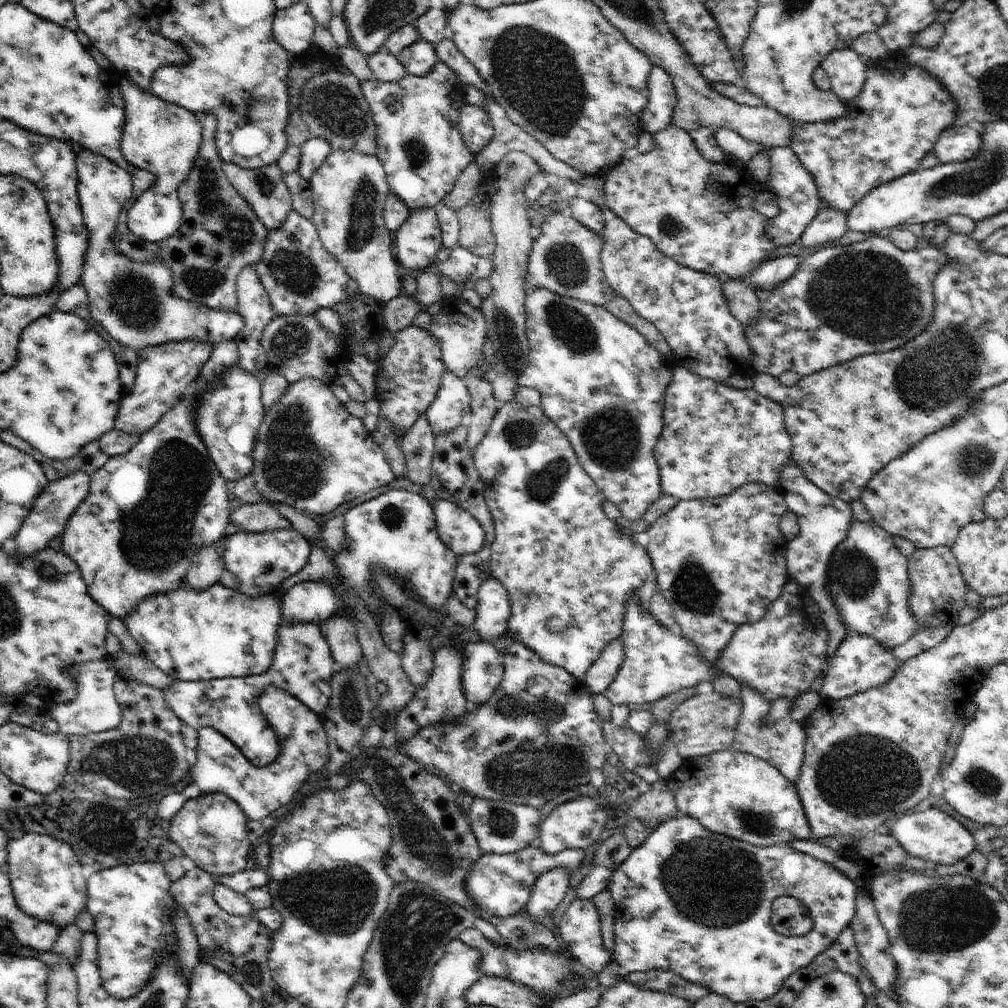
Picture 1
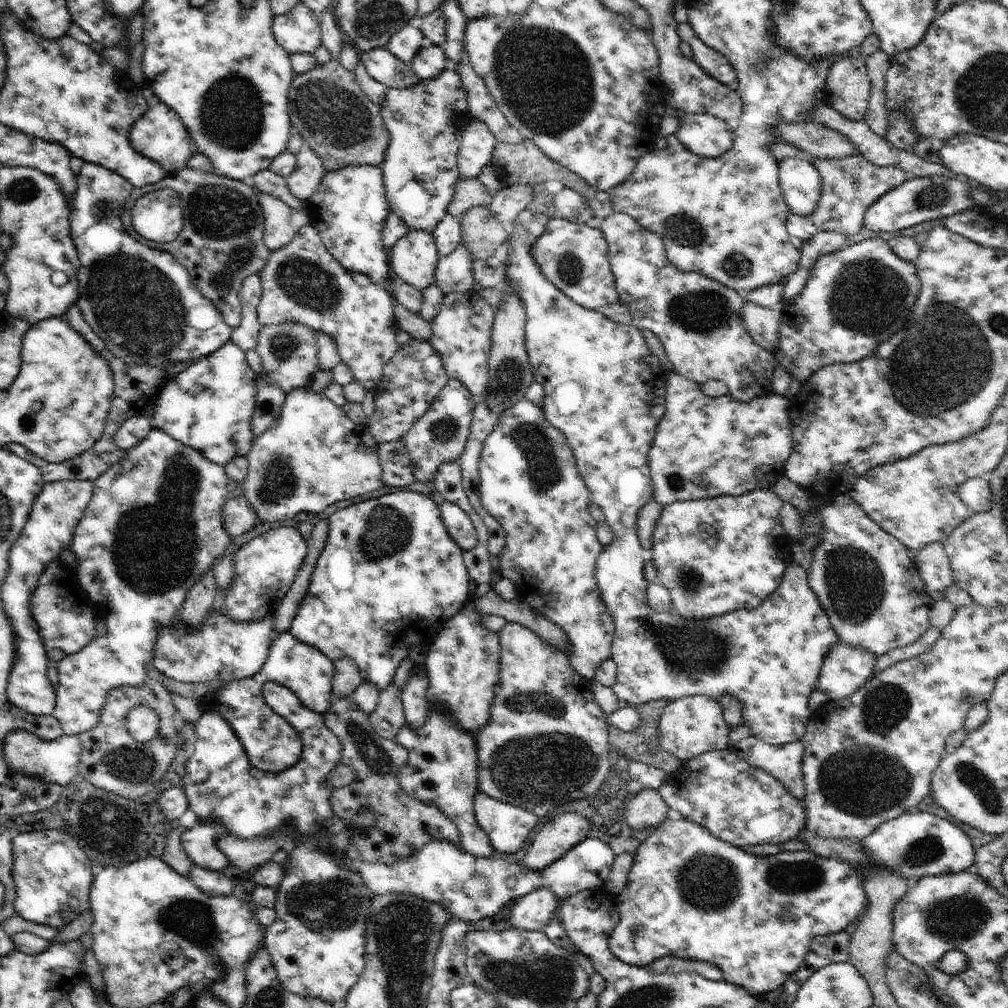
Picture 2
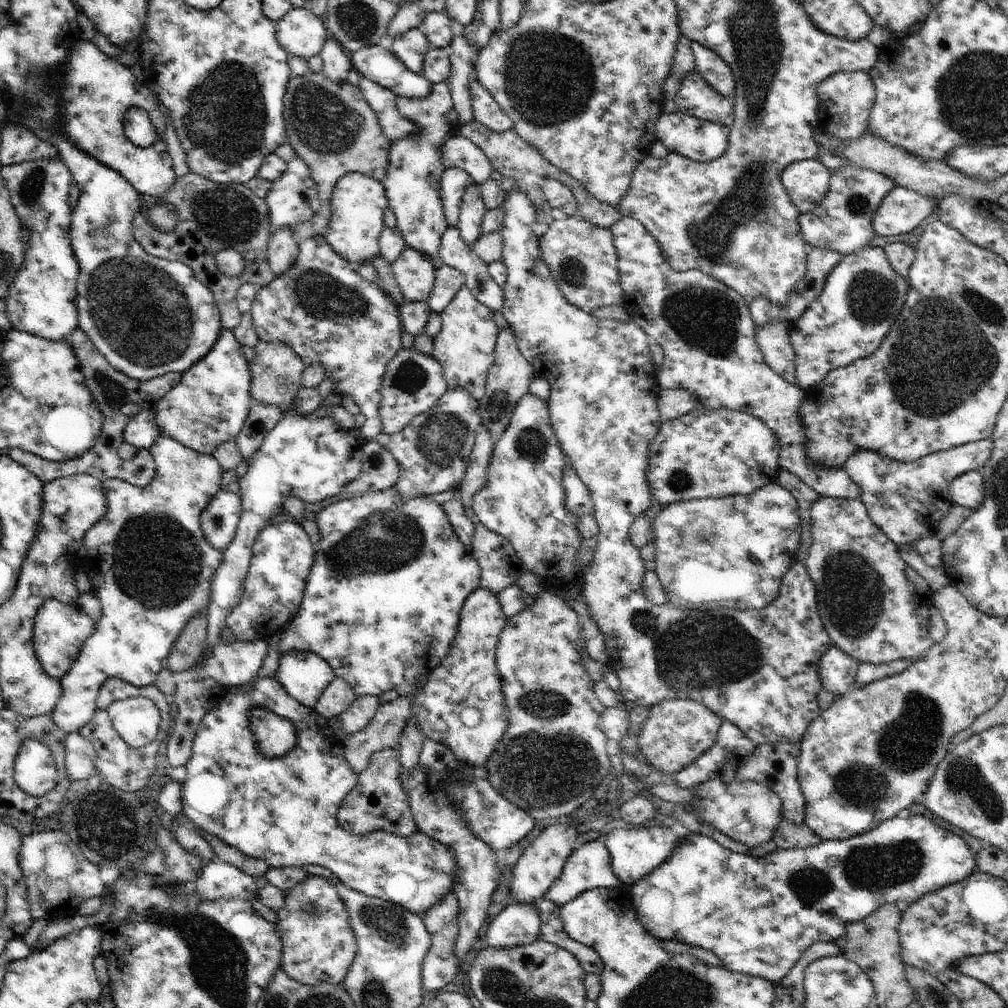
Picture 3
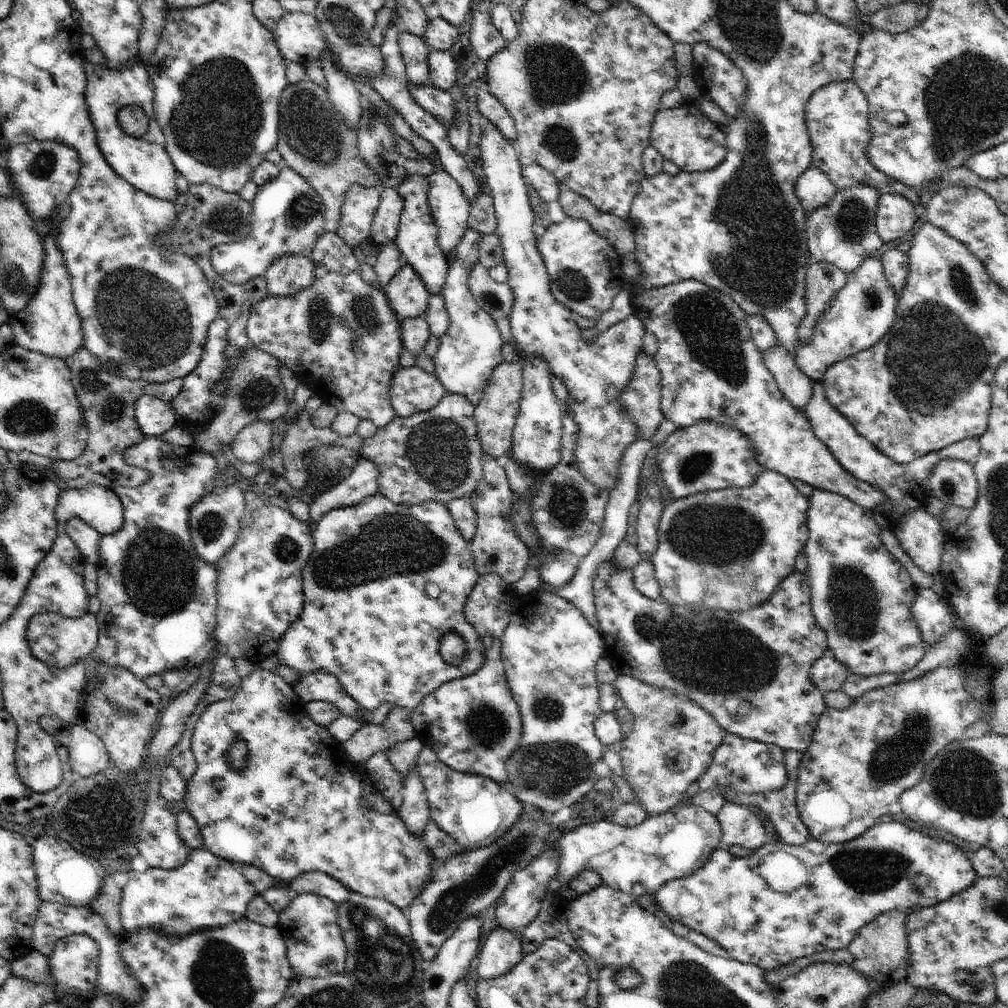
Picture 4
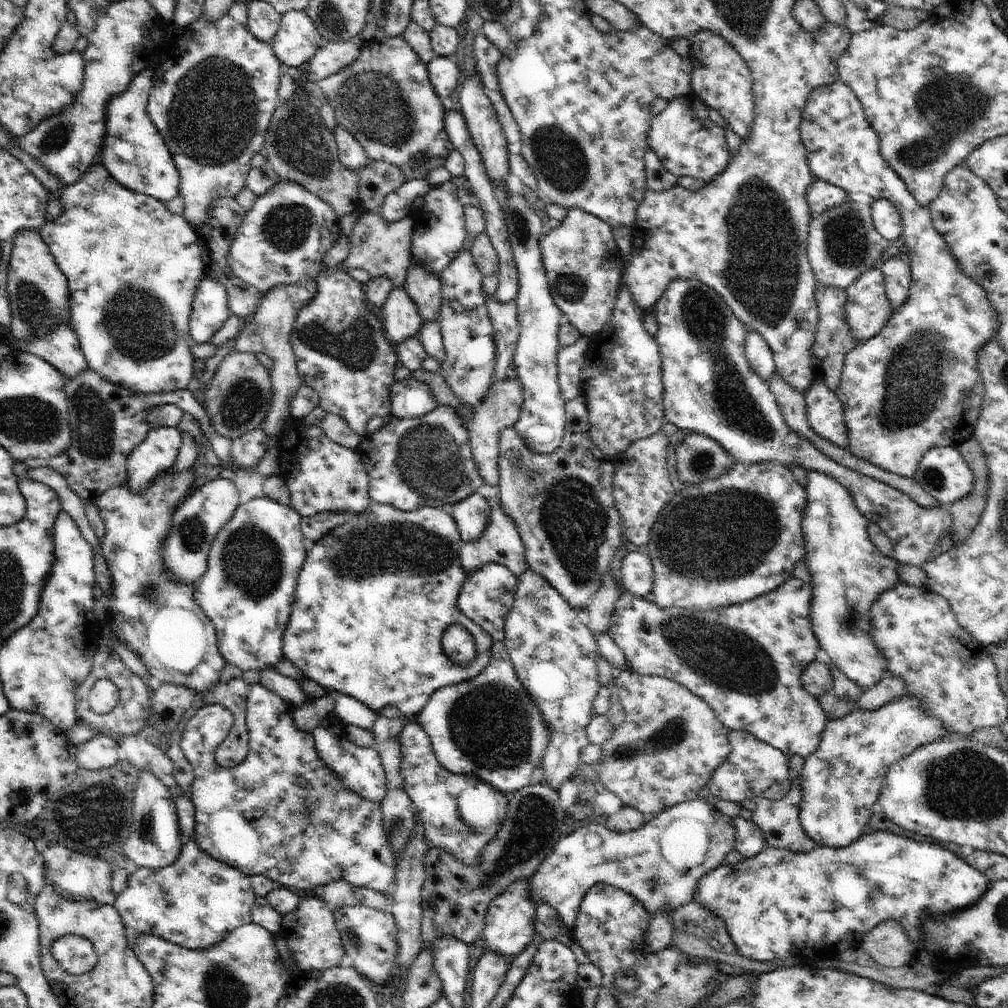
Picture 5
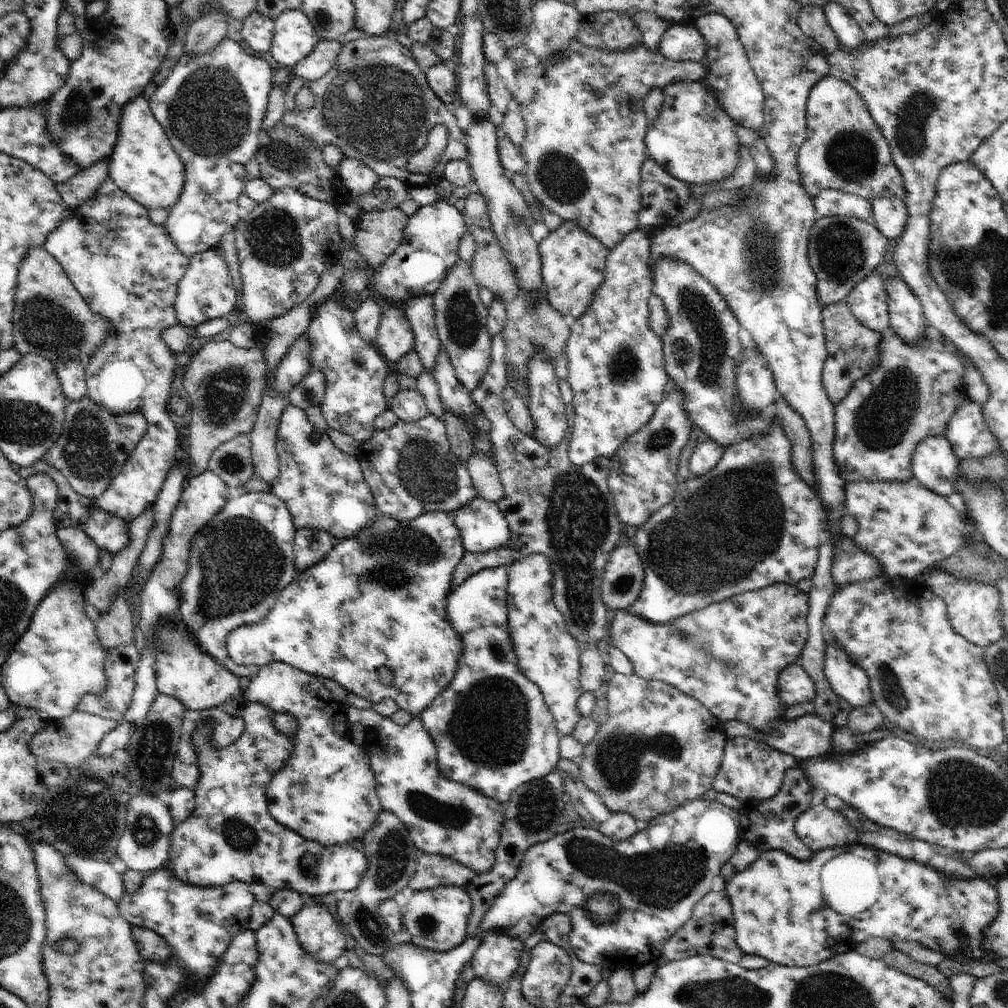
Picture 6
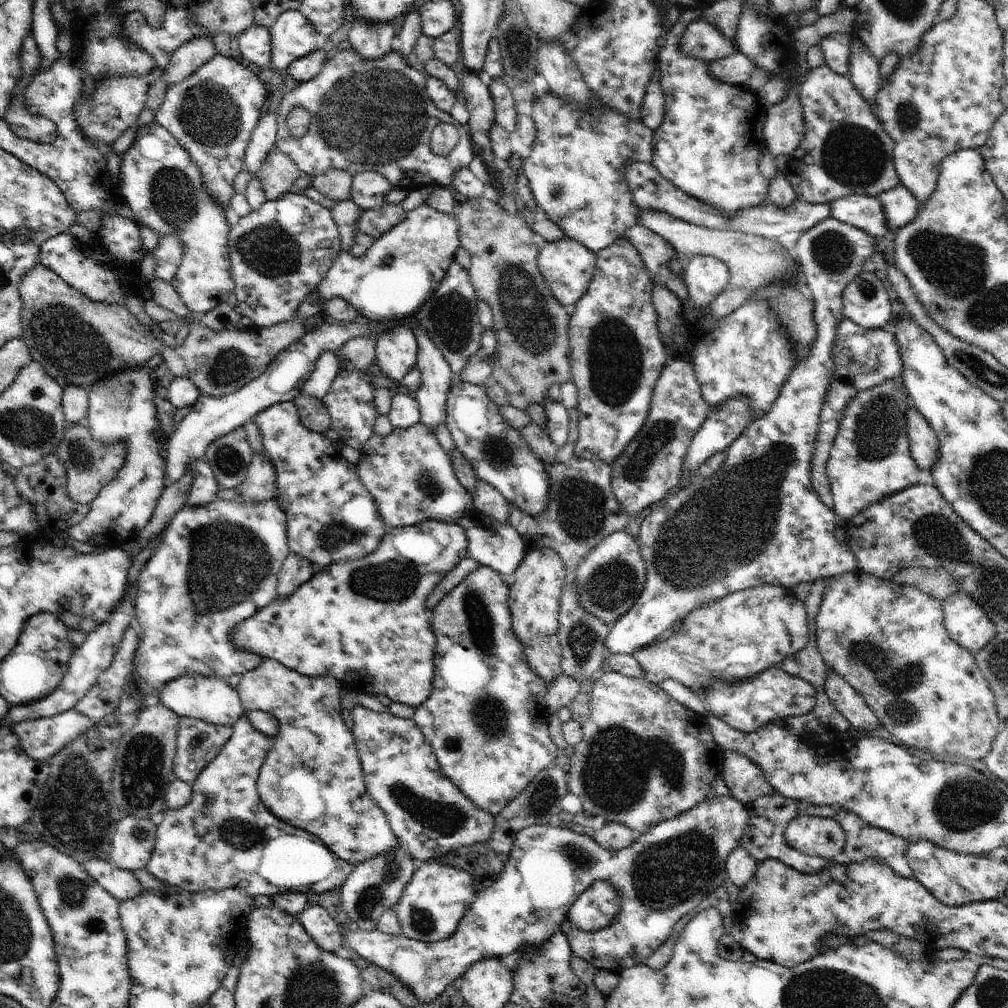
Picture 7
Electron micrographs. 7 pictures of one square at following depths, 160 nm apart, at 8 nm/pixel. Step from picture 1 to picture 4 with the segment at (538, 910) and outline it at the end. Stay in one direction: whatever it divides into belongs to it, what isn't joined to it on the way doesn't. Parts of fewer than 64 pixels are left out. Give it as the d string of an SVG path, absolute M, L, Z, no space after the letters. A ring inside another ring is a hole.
M498 925L480 946L478 964L479 979L489 979L503 975L509 971L523 957L523 936L522 932L508 930L502 925Z

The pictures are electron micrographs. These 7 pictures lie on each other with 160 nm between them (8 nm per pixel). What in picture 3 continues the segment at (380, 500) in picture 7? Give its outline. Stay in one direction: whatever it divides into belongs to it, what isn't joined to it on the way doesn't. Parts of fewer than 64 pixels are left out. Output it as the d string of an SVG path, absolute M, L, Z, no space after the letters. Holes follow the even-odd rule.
M454 387L448 388L430 410L414 418L400 432L393 435L385 435L381 432L378 436L375 436L374 439L385 447L388 447L394 458L399 462L401 471L398 482L393 488L394 492L407 499L408 497L447 494L454 491L456 487L459 488L466 467L469 465L469 456L475 443L476 433L480 428L481 414L479 401L466 389Z

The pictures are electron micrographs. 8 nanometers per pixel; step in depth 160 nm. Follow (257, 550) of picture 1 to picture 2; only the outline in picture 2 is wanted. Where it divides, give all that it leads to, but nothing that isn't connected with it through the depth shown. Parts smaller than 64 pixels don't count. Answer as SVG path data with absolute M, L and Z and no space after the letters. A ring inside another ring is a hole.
M291 526L272 528L241 546L235 552L235 573L225 592L224 610L230 618L250 622L275 615L306 558L308 547L301 532Z

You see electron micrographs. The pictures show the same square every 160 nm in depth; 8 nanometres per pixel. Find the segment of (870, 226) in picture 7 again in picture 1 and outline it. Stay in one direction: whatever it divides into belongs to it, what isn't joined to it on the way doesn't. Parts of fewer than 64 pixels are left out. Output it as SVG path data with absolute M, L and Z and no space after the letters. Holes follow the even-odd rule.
M776 147L770 150L771 181L768 185L771 187L768 192L773 192L779 204L779 215L768 218L763 233L775 244L780 246L795 246L806 227L814 220L818 209L822 205L819 197L815 178L802 166L798 157L790 147Z

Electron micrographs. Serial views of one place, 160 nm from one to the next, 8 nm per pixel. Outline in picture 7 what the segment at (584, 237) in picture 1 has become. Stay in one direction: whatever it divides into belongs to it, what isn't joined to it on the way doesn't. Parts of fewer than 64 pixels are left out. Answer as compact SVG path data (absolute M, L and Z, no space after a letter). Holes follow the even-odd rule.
M566 234L558 240L547 242L539 250L538 268L546 279L549 291L562 306L574 306L584 296L596 270L597 256L597 253Z

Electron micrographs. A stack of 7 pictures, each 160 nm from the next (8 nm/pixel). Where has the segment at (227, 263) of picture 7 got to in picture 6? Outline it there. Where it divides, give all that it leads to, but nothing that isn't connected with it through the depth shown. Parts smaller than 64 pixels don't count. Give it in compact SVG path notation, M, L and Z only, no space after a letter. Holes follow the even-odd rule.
M143 94L122 107L117 133L113 154L109 156L108 178L149 212L155 208L171 209L184 188L185 166ZM216 248L208 249L192 256L188 270L182 280L179 280L175 302L177 320L185 327L190 326L197 330L206 321L232 317L238 308L237 300L238 295L226 261Z

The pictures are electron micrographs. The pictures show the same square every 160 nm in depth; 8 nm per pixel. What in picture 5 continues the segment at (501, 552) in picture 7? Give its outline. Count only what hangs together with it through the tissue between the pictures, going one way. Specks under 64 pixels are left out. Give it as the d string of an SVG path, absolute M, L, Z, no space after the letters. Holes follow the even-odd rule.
M472 494L469 498L452 505L449 514L456 522L458 533L464 544L476 542L490 522L490 504L480 494Z

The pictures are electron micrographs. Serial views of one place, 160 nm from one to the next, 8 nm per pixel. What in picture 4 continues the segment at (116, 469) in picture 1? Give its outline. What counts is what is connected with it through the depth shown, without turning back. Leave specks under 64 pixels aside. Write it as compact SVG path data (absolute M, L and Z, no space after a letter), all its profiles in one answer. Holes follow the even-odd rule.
M148 437L138 444L129 446L123 454L124 460L133 467L142 467L151 472L151 477L139 487L116 487L113 491L115 495L121 500L123 506L123 523L122 527L112 533L101 536L101 541L98 543L98 562L97 575L98 575L98 589L97 597L100 599L101 607L97 612L97 621L99 626L98 642L95 644L93 651L85 660L85 683L84 690L88 693L93 691L95 687L103 680L99 665L108 665L111 667L122 667L130 671L134 676L139 679L145 679L149 676L160 675L165 670L181 669L184 667L198 667L200 670L204 662L211 659L211 650L216 647L216 636L214 635L217 625L216 613L218 606L217 590L218 590L218 577L219 568L215 563L206 562L196 551L192 537L190 534L190 509L203 497L209 495L214 490L214 479L220 475L218 470L218 462L214 459L207 450L199 446L192 448L176 446L162 437Z

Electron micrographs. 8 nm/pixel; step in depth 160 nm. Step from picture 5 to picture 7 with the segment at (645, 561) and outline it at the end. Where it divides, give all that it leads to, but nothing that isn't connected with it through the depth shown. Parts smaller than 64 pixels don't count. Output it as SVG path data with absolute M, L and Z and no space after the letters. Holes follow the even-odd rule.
M625 531L607 536L583 559L577 570L579 603L603 623L613 625L632 608L646 582L646 565L638 544Z

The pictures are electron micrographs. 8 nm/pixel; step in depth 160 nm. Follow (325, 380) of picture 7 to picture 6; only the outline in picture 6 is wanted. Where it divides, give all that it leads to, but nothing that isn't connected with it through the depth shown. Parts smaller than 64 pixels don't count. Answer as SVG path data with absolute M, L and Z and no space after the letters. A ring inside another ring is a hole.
M314 368L297 385L294 385L287 396L290 405L305 411L319 407L324 400L325 392L325 375Z

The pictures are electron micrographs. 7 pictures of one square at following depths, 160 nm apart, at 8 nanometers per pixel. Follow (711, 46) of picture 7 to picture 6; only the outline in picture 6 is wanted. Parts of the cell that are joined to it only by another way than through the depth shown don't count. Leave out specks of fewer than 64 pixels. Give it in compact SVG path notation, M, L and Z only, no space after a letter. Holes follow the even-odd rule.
M672 25L664 31L658 50L676 62L699 61L707 51L704 39L695 25Z

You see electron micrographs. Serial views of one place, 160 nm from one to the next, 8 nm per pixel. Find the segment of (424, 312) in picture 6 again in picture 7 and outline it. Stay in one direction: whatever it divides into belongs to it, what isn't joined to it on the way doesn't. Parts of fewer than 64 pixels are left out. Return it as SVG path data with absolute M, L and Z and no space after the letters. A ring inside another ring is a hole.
M418 323L412 330L418 347L415 365L421 372L420 388L413 395L420 405L421 422L436 433L438 424L446 420L445 404L455 376L423 326Z

